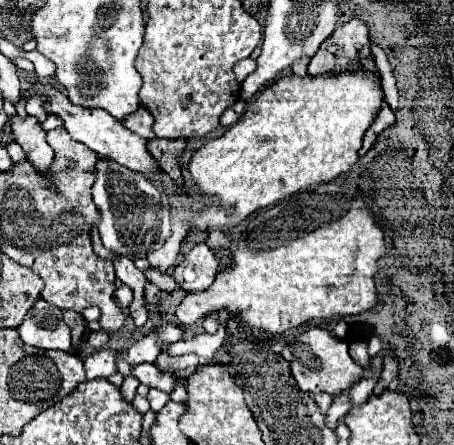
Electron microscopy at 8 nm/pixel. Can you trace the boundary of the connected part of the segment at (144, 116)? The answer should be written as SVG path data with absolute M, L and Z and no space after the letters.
M138 107L134 111L134 115L130 115L128 119L122 121L132 133L144 137L144 139L152 139L154 133L152 133L152 123L154 123L154 117L150 115L150 111L146 111L144 107Z

